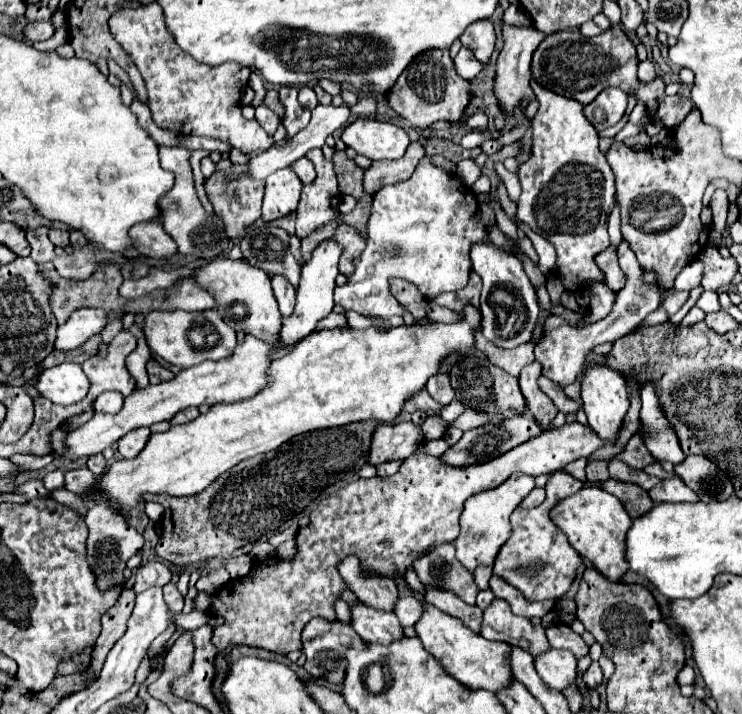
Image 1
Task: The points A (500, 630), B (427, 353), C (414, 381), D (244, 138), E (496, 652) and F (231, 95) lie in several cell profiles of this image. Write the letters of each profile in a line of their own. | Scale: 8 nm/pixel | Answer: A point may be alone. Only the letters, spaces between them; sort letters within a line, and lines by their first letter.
A
B C
D F
E

